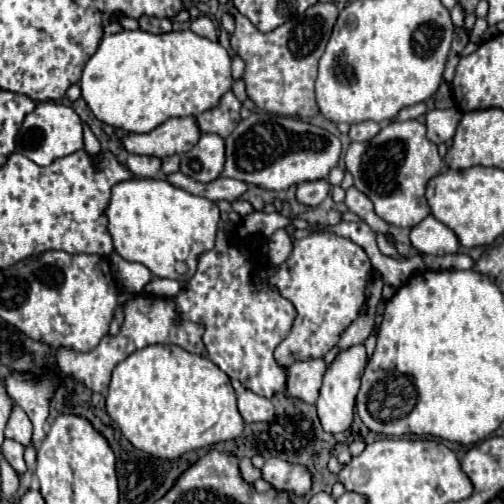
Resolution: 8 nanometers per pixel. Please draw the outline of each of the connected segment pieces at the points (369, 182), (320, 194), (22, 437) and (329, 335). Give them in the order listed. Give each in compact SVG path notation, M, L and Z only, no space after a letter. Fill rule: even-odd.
M416 119L390 121L370 141L350 143L344 163L354 179L354 187L374 203L374 213L388 225L412 227L430 215L424 203L424 187L428 179L444 171L444 165L436 145L426 139L424 123Z
M328 179L306 181L306 183L300 183L300 185L298 185L296 197L298 197L300 203L310 205L310 207L316 207L316 205L320 205L320 203L328 197L328 191L330 191Z
M18 405L14 407L14 411L12 411L12 415L10 415L8 423L6 423L6 431L4 431L4 435L6 435L8 439L14 439L14 441L26 445L26 447L30 445L32 423L30 423L28 415L24 415L24 411L20 411Z
M318 233L294 241L294 251L270 279L278 291L294 303L298 317L288 337L276 347L274 355L282 367L308 357L324 357L358 317L364 305L364 285L372 271L370 259L354 241L334 233Z

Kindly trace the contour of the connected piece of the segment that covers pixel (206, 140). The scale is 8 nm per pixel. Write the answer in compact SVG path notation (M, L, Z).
M214 133L200 137L192 151L182 155L180 171L194 177L200 183L210 183L220 177L224 169L224 139Z

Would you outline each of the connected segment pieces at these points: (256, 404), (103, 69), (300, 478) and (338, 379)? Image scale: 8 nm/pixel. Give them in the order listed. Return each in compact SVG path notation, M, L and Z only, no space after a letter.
M246 389L238 395L238 411L246 423L270 421L274 415L274 405L270 399L260 397L260 395Z
M190 29L162 35L152 35L146 31L122 31L102 37L98 51L88 59L80 81L82 99L102 123L128 133L150 133L166 119L200 115L206 109L216 107L220 97L232 87L230 63L228 51L218 41L200 37Z
M266 461L262 467L262 479L280 491L294 491L296 495L308 493L312 485L312 477L306 467L286 461Z
M364 343L352 345L352 347L344 349L344 351L338 351L336 359L328 367L328 371L324 373L324 383L322 383L322 389L320 389L320 397L316 401L318 417L320 417L320 423L322 423L324 431L342 433L352 425L354 401L356 401L356 393L360 389L360 379L362 379L366 361L368 361L368 357L366 357Z

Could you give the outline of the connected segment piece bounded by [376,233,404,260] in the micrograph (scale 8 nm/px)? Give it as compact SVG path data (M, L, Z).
M377 233L377 245L380 249L380 251L389 257L395 258L395 259L404 259L403 256L401 256L398 251L396 250L396 248L392 245L389 244L389 242L387 241L385 235Z

